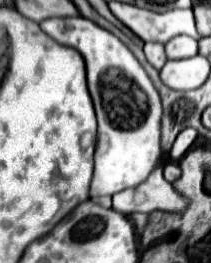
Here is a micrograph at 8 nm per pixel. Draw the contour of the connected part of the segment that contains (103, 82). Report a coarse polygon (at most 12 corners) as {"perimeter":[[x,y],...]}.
{"perimeter":[[47,18],[79,50],[99,126],[89,198],[141,184],[163,156],[161,100],[117,36]]}

